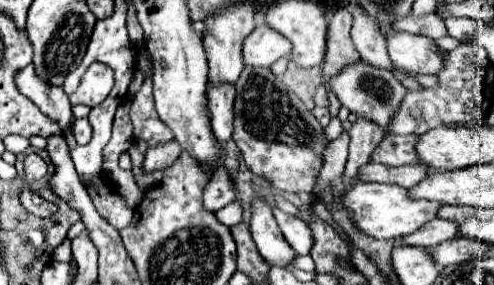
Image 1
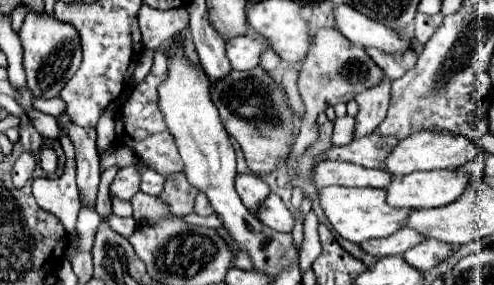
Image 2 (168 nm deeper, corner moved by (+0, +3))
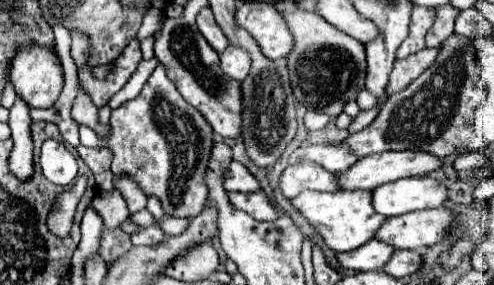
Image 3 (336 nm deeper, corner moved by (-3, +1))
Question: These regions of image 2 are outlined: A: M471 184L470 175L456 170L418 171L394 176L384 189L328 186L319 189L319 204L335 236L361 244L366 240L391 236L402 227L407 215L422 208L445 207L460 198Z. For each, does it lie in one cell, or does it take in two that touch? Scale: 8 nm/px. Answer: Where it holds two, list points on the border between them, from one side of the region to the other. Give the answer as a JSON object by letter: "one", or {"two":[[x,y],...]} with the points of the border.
{"A":{"two":[[384,189],[385,201],[390,206],[405,207],[412,210]]}}

